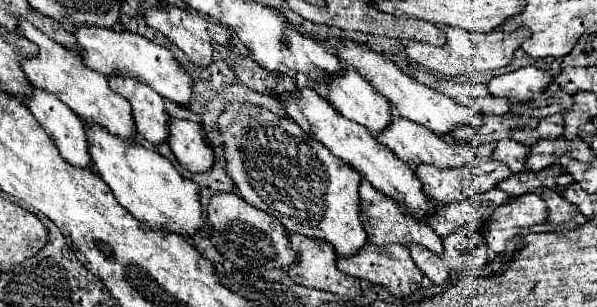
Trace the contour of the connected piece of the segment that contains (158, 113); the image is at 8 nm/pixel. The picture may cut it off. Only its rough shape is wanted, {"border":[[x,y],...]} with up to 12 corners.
{"border":[[112,75],[130,101],[138,139],[166,141],[164,99],[138,79]]}

